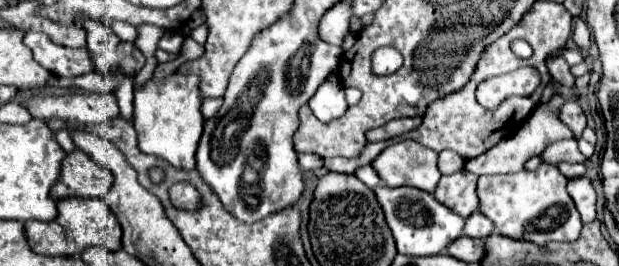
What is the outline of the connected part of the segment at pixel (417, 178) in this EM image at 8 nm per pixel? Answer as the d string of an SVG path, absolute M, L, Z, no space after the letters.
M411 139L387 147L373 161L373 167L387 187L407 185L433 193L441 179L437 153Z

